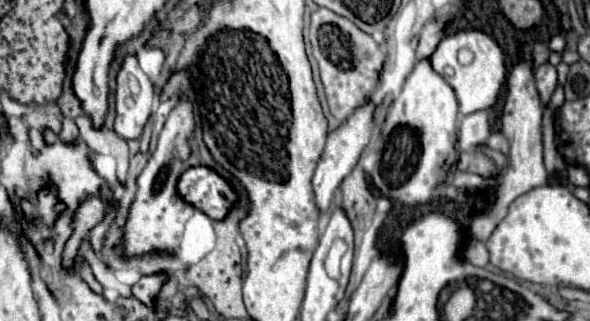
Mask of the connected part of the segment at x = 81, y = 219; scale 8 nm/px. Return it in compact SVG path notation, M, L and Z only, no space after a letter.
M88 199L88 201L84 201L80 205L80 209L78 209L78 213L74 217L74 223L72 223L74 225L74 233L72 233L72 237L68 239L68 243L64 247L64 255L62 255L64 267L72 265L72 261L76 257L76 253L78 253L78 247L80 247L84 235L94 225L98 225L106 217L106 213L108 213L108 209L106 209L106 205L100 199Z

